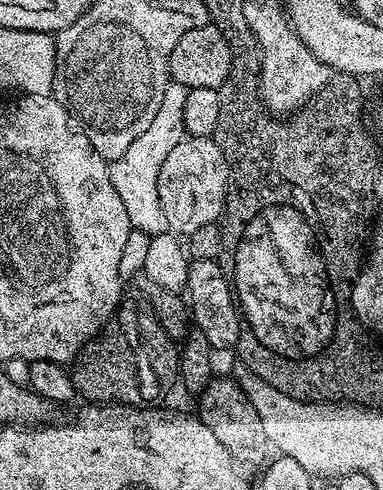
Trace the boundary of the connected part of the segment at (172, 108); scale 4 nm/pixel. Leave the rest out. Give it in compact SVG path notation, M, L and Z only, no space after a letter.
M169 81L164 87L164 99L160 99L160 111L152 119L148 131L135 139L115 161L109 162L112 187L116 187L116 195L124 203L124 211L128 211L131 229L139 229L148 234L165 233L168 230L168 219L164 219L164 207L160 207L160 167L164 167L164 159L168 159L168 151L176 147L186 136L184 127L184 102L188 100L189 89L180 83Z

